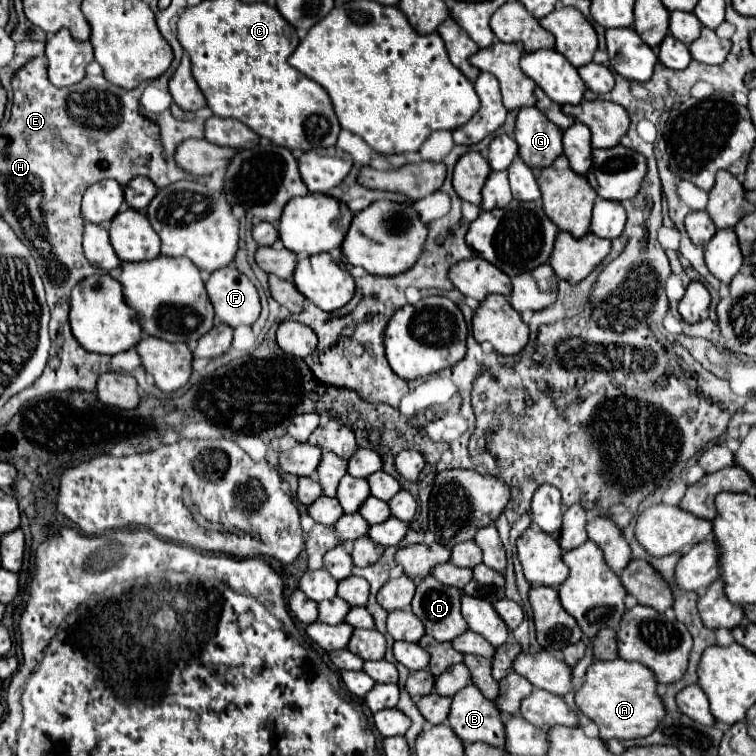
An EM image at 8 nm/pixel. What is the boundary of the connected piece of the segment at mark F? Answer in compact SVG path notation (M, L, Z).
M234 265L218 269L206 281L216 317L230 327L252 325L260 315L260 295L252 281Z

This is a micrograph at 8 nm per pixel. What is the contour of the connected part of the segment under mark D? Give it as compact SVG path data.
M426 577L418 583L412 599L412 613L424 623L426 633L436 641L452 641L468 629L460 613L462 589L454 589Z

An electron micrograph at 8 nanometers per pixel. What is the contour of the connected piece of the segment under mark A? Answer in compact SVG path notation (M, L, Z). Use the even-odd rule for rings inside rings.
M622 659L594 661L586 671L586 681L574 695L574 701L578 709L592 723L598 725L600 729L598 737L602 741L608 741L612 737L616 739L646 737L658 727L662 715L666 715L664 705L656 693L656 681L650 669L646 669L646 665L628 663Z

